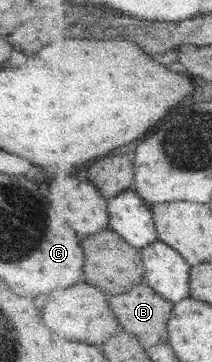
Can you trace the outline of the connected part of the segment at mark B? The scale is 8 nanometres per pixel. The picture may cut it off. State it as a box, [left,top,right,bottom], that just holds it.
[110,286,176,346]

